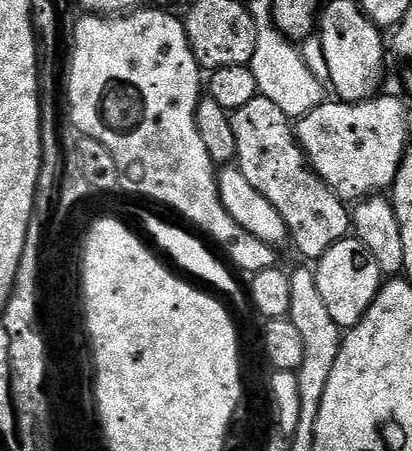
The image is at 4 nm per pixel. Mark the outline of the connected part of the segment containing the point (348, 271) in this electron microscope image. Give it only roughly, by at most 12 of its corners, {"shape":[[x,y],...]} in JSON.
{"shape":[[356,236],[316,259],[323,305],[345,332],[383,285]]}

